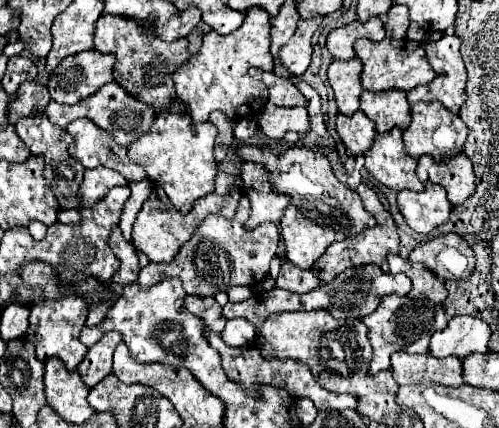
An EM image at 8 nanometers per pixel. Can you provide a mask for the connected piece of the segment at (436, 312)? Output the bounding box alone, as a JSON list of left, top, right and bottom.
[363,296,447,372]

